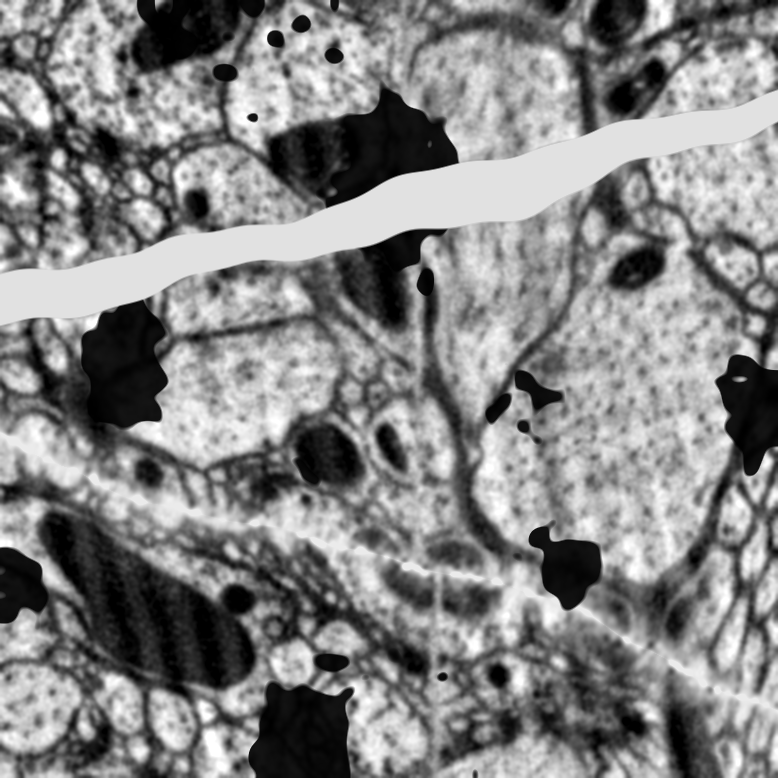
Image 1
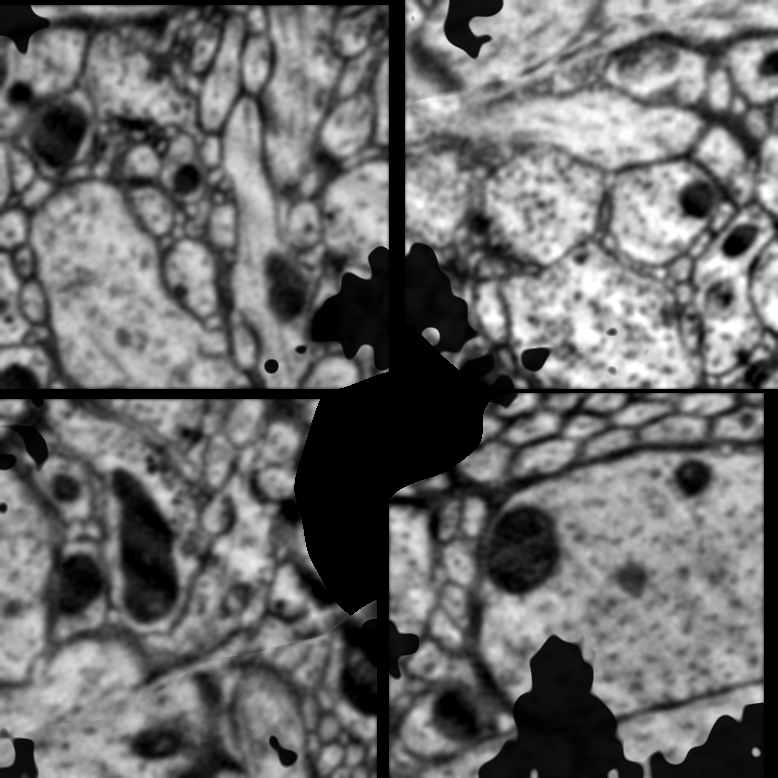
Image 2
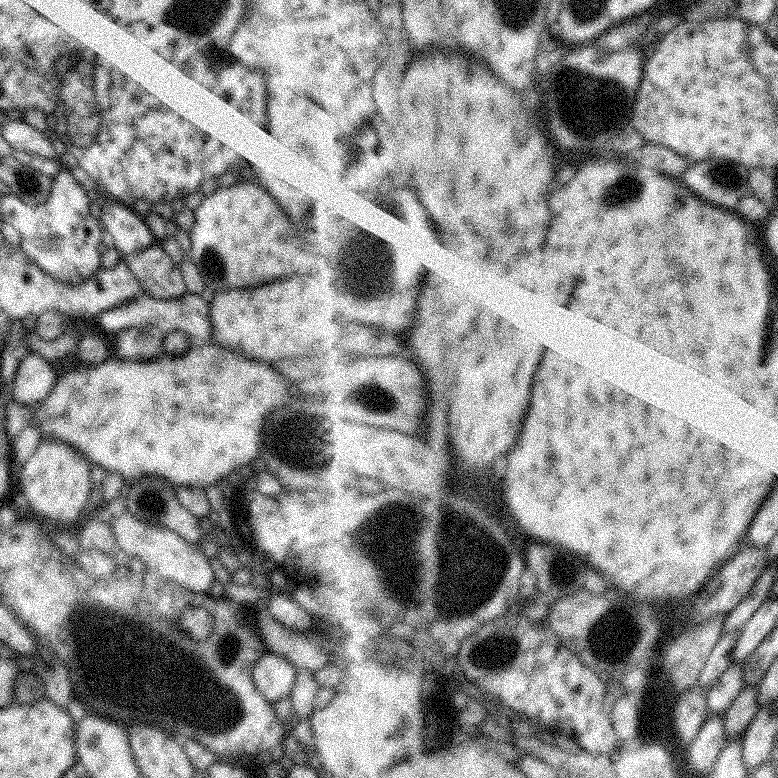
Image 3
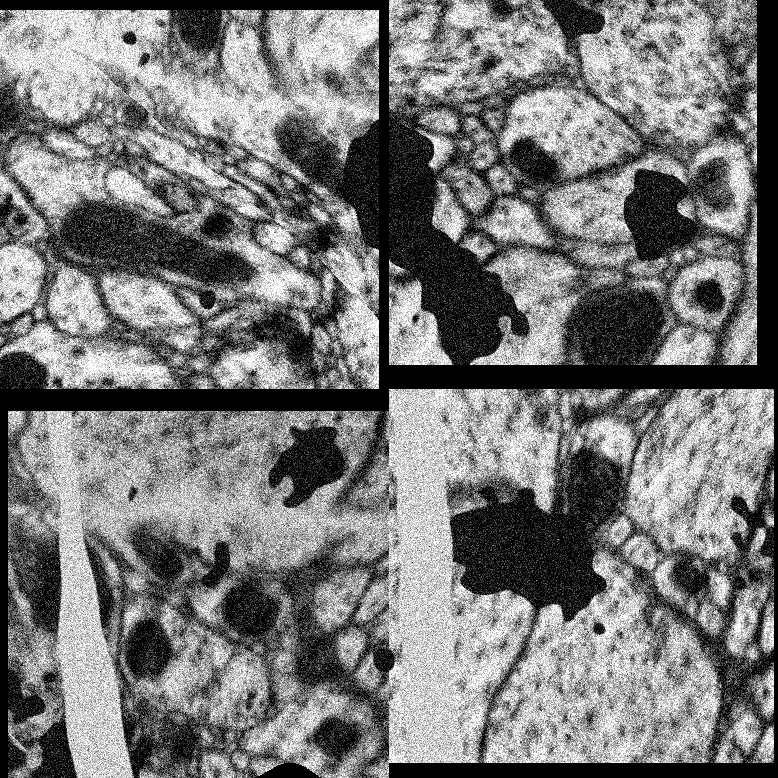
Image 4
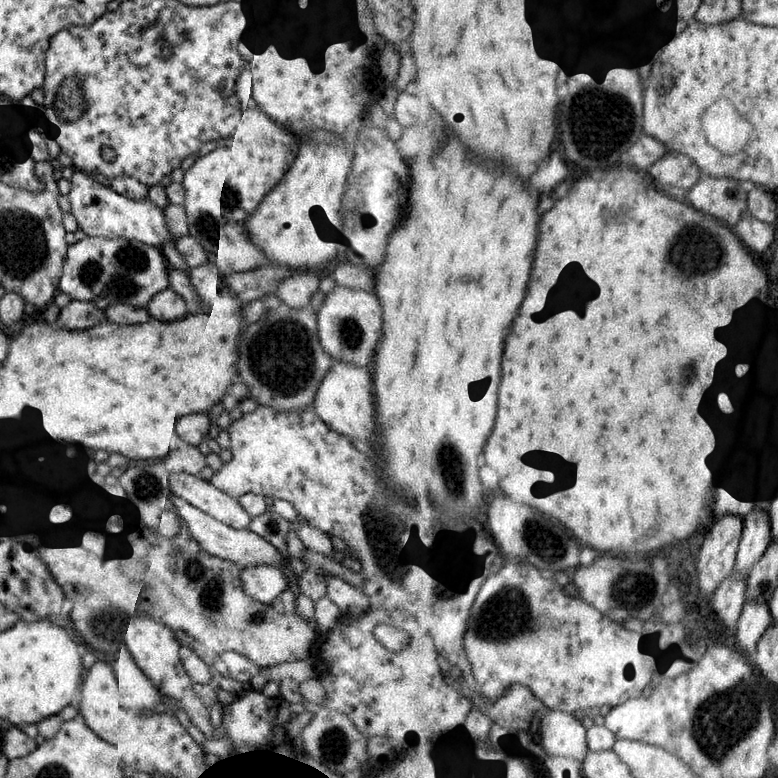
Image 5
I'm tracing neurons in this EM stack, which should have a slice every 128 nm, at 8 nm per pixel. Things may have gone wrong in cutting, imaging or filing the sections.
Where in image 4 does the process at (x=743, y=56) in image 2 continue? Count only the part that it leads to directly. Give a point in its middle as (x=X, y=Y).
(x=709, y=287)

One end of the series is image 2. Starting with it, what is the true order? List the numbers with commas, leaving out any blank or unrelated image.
2, 5, 4, 3, 1

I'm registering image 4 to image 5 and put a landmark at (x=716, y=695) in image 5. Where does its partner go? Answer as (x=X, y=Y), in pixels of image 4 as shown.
(x=338, y=703)

